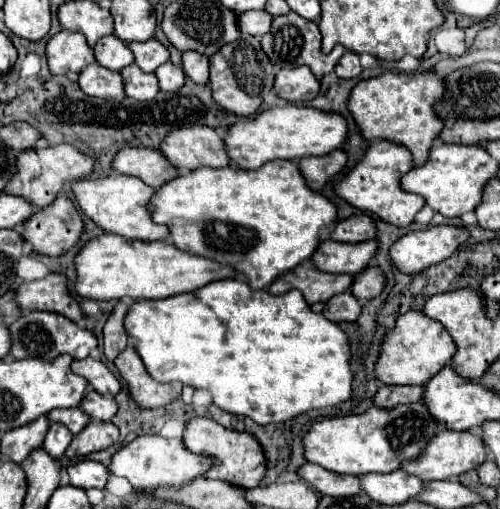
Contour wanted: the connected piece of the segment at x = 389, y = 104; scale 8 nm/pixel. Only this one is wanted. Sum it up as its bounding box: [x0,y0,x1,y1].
[347,72,443,166]

